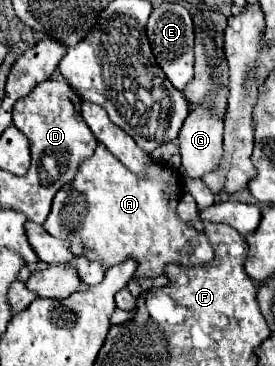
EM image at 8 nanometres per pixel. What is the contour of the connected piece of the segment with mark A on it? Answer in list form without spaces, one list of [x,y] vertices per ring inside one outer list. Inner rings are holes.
[[[98,143],[94,155],[80,161],[74,181],[64,185],[56,193],[52,211],[48,219],[42,223],[42,227],[50,235],[66,237],[76,257],[86,255],[88,259],[102,259],[106,269],[132,257],[138,261],[136,277],[158,277],[160,273],[164,273],[166,263],[182,263],[186,267],[192,267],[198,263],[206,263],[214,257],[214,251],[206,235],[198,233],[194,227],[190,227],[178,217],[176,205],[182,195],[184,195],[184,179],[168,165],[150,161],[146,167],[146,175],[134,175],[102,143]]]

